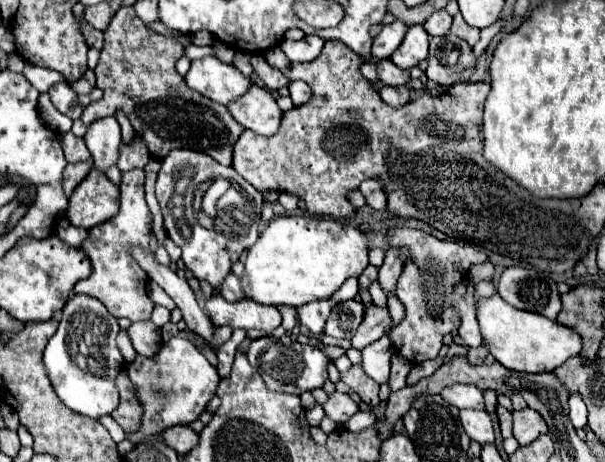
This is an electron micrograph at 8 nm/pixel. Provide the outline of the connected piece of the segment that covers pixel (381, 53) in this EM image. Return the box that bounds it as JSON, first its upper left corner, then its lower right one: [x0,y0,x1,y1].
[372,19,408,59]

